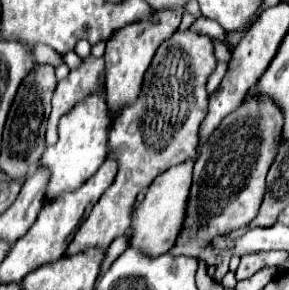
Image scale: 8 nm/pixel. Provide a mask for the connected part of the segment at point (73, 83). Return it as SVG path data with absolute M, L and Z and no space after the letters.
M88 56L82 60L82 64L56 86L54 98L52 98L52 114L48 120L48 130L46 130L46 144L52 146L58 140L58 120L64 116L74 102L86 98L90 92L96 92L100 88L98 76L104 70L104 60Z

